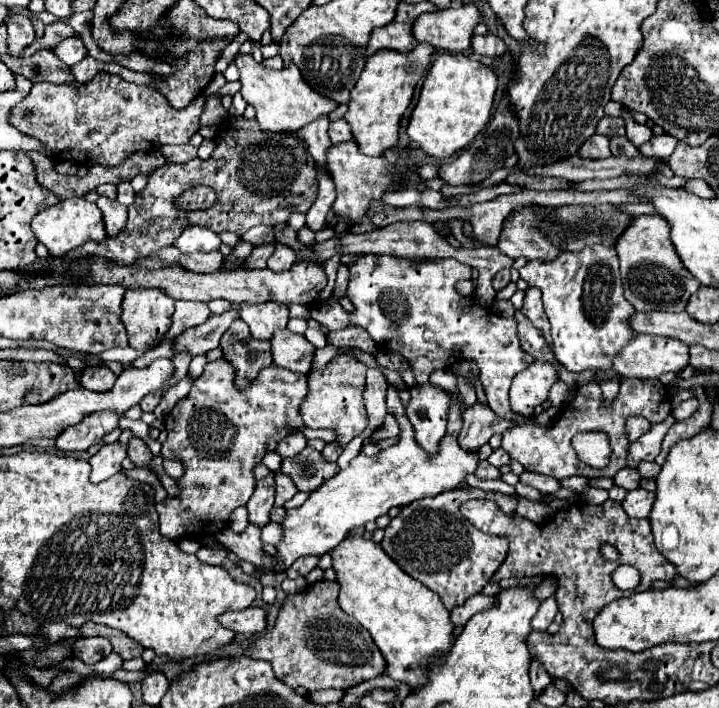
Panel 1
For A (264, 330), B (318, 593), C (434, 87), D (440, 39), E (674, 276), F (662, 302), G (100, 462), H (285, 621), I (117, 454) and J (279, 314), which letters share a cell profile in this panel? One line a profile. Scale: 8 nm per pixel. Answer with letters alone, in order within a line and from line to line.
A J
B H
C
D
E F
G I

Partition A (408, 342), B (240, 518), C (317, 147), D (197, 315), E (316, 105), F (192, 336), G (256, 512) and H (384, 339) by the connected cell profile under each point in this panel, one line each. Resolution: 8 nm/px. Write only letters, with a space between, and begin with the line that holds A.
A H
B
C
D
E
F
G

